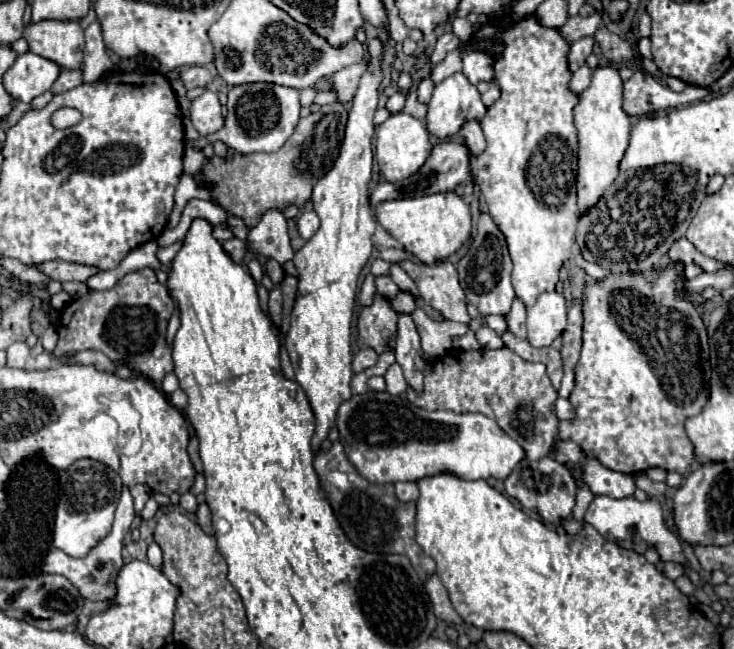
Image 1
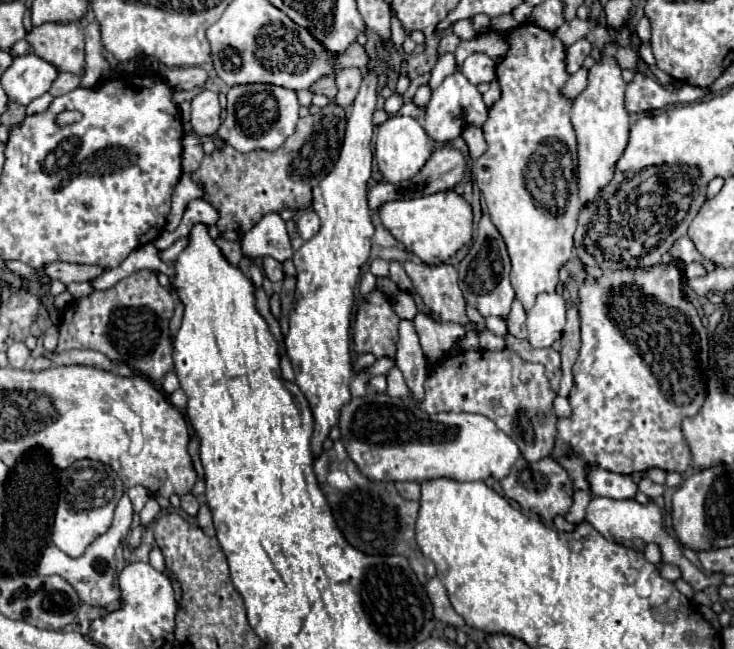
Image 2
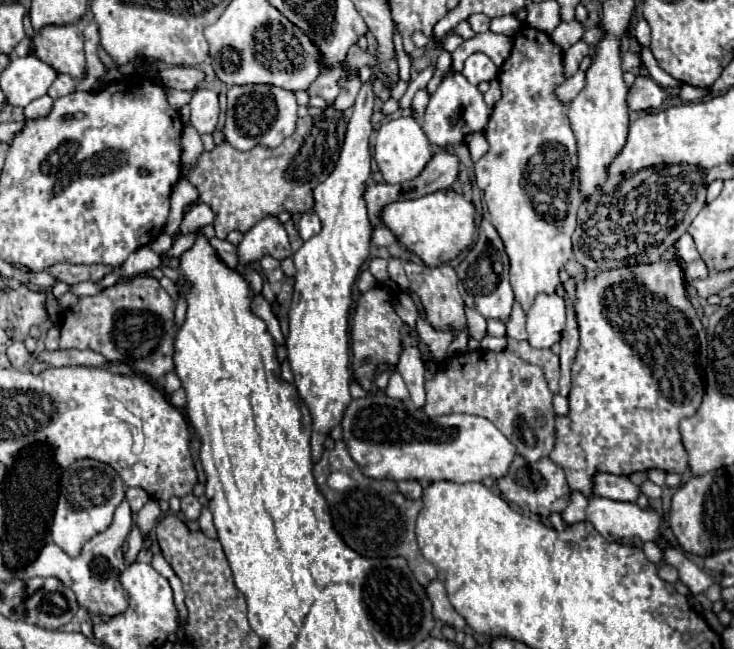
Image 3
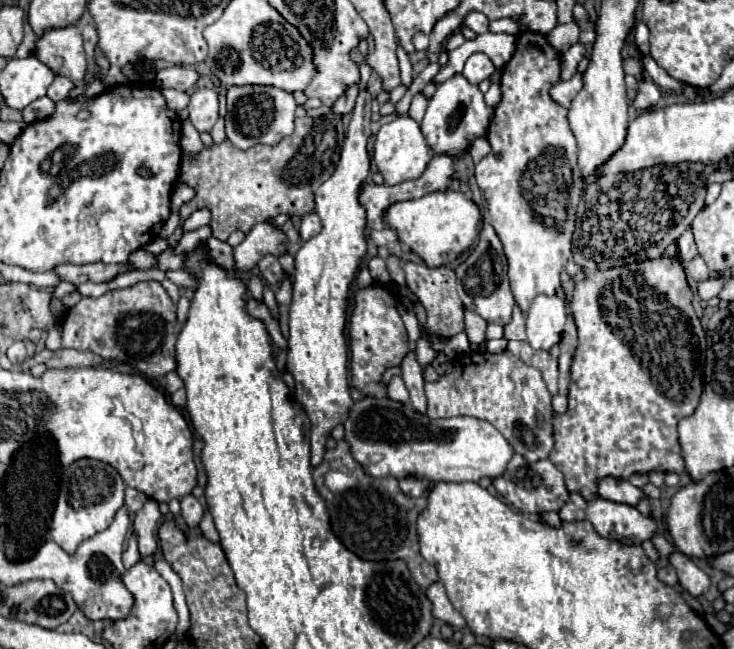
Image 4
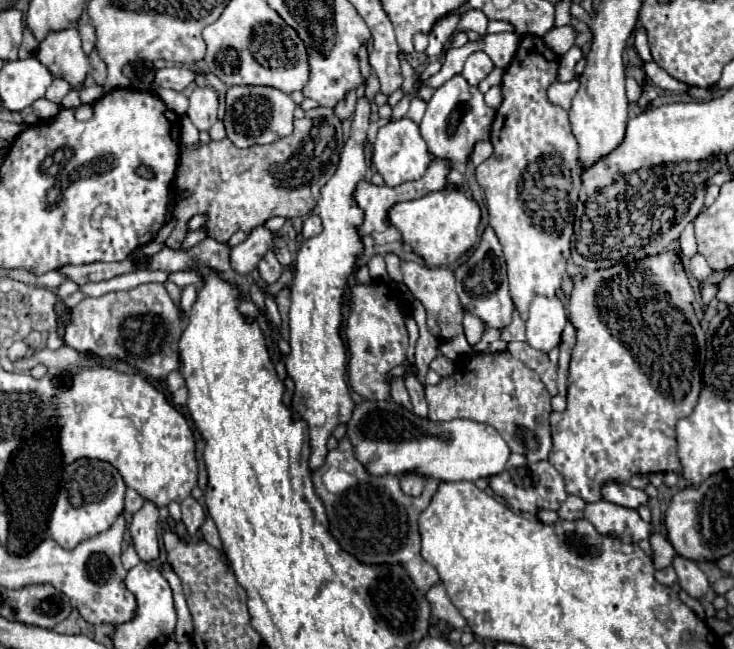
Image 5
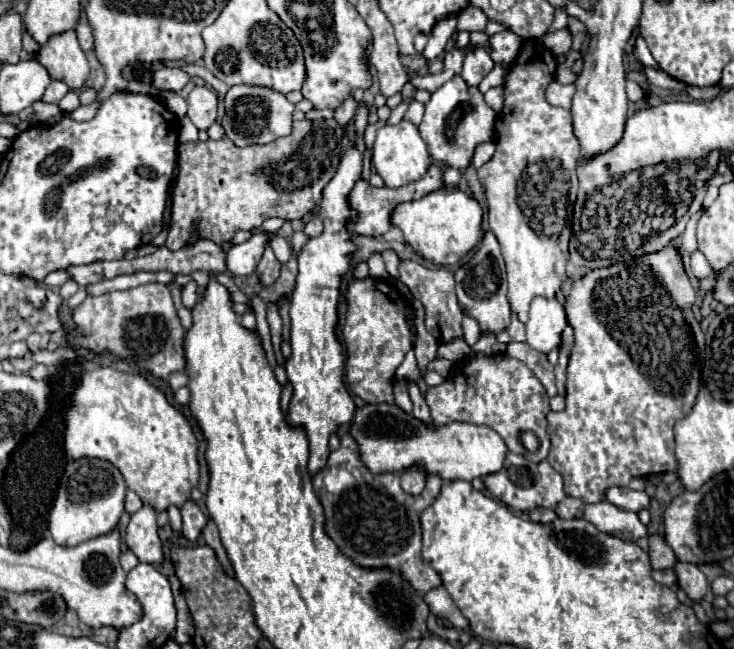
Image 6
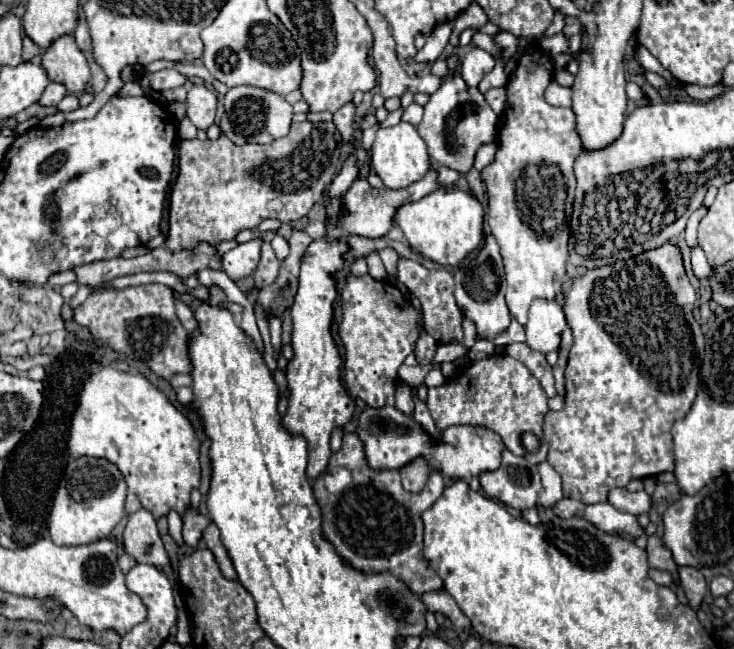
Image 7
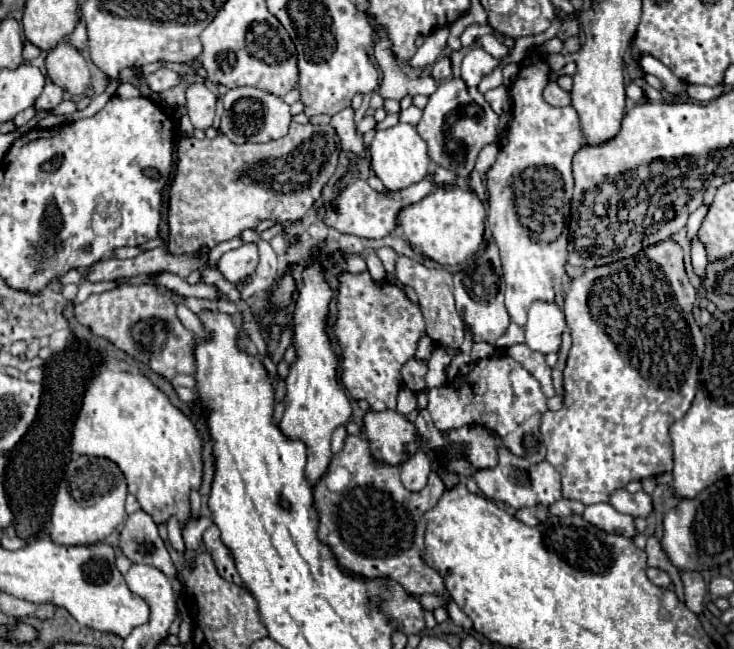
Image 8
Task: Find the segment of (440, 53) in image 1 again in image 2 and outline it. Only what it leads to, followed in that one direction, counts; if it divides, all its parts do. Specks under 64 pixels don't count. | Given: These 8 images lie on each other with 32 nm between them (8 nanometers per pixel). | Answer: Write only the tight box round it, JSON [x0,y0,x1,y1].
[438,34,460,54]

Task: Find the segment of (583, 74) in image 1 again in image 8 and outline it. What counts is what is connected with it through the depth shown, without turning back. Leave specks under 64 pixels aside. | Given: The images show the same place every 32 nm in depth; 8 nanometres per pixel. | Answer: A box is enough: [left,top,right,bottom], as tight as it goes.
[544,82,570,106]

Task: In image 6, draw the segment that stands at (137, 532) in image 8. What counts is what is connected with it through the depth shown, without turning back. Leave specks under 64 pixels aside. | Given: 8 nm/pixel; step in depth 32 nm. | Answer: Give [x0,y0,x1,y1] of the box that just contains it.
[124,506,164,564]

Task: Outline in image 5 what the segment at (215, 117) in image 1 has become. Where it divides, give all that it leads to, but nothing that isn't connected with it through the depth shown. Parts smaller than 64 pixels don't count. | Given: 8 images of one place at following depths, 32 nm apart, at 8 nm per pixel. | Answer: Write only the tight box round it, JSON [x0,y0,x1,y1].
[188,88,218,130]

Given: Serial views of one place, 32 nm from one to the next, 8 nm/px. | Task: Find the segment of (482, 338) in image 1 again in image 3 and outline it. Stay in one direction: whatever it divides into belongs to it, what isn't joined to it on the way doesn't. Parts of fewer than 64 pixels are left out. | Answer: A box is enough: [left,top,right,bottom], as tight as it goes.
[480,336,506,352]

